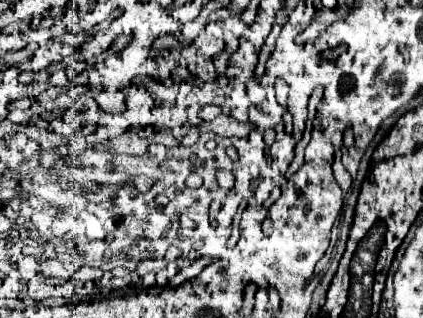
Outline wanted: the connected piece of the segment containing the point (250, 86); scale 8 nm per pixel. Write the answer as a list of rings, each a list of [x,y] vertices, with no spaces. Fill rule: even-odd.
[[[254,77],[245,83],[247,94],[250,101],[254,105],[261,105],[263,103],[263,87],[258,83]]]

